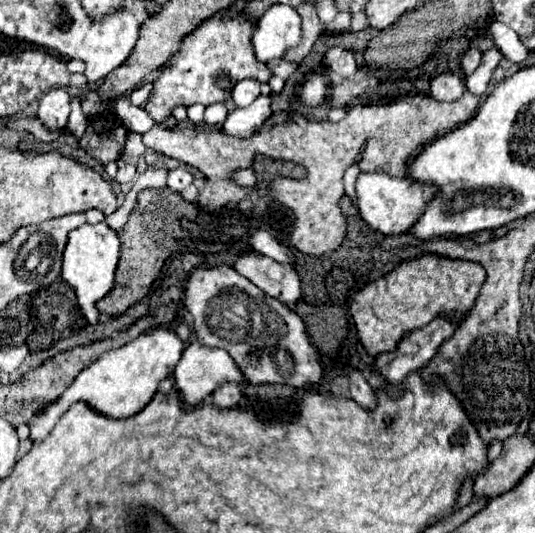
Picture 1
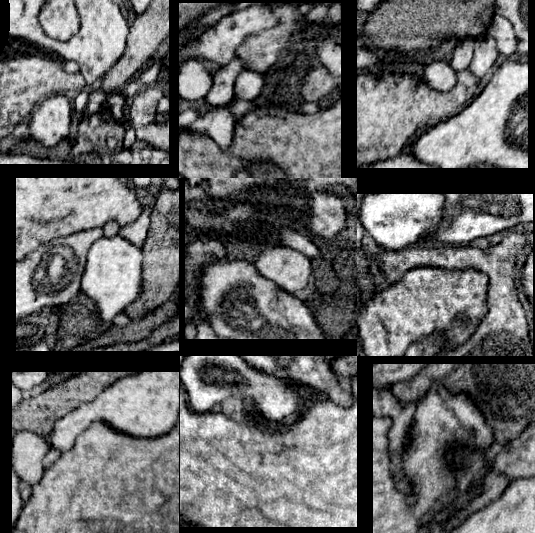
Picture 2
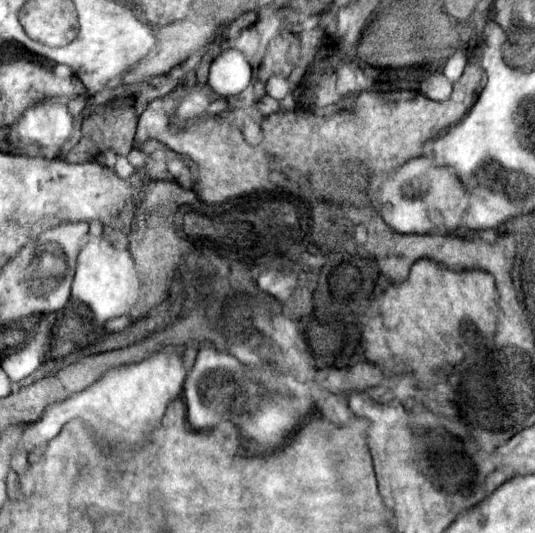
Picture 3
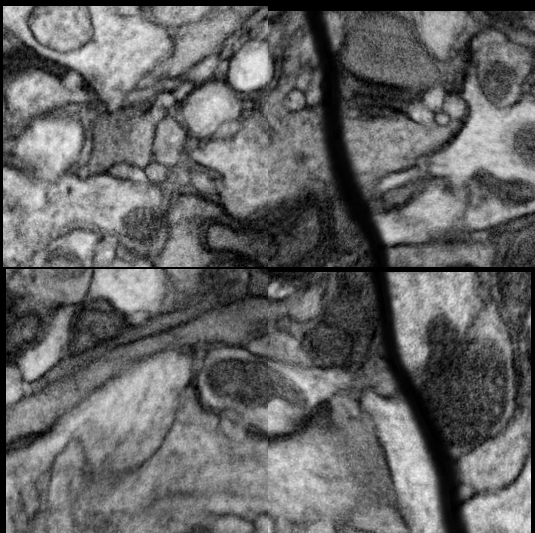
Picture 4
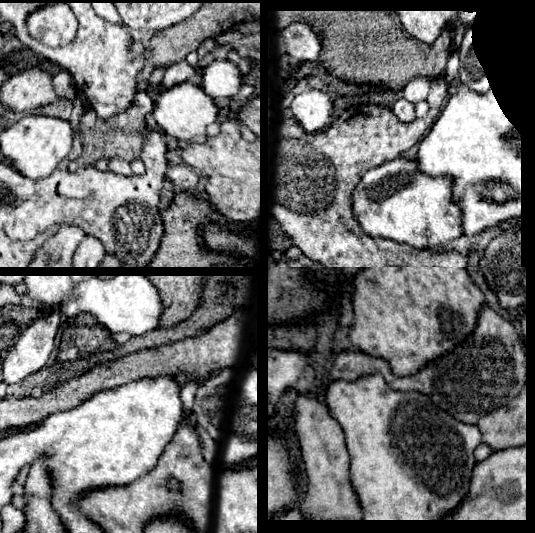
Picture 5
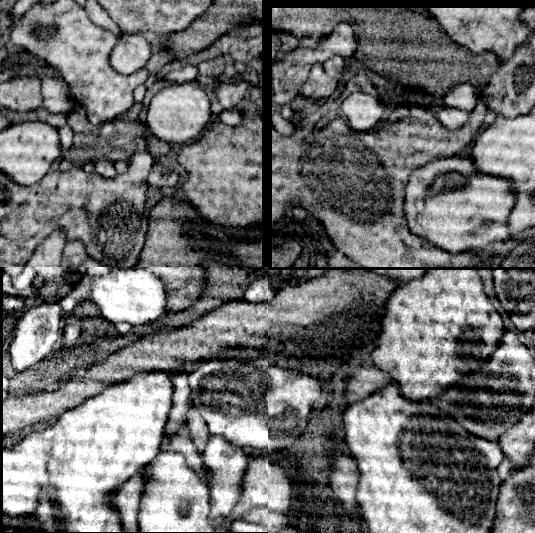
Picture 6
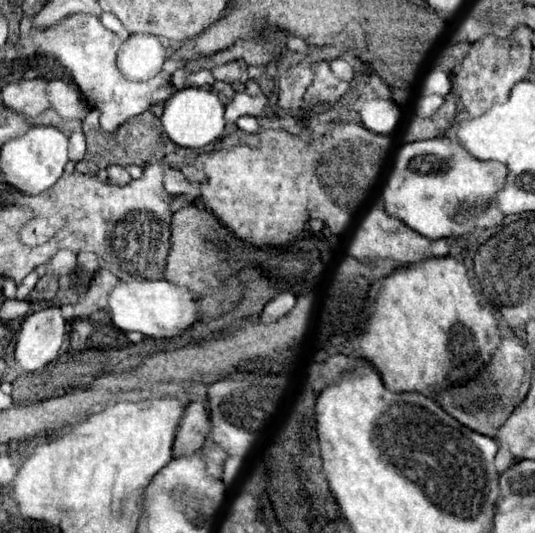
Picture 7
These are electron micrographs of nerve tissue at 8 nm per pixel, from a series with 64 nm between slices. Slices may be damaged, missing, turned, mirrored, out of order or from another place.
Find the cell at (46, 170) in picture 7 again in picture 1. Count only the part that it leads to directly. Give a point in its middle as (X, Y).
(54, 109)

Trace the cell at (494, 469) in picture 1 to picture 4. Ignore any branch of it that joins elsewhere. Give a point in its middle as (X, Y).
(498, 462)

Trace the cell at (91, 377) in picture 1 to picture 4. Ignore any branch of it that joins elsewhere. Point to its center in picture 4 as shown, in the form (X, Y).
(126, 421)

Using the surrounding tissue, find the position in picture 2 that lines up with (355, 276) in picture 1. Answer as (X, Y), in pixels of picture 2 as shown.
(357, 287)

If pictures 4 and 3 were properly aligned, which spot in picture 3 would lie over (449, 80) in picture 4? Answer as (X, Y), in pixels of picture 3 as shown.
(470, 47)

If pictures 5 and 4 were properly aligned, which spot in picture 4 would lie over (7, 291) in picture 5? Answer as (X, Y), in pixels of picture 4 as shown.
(26, 282)

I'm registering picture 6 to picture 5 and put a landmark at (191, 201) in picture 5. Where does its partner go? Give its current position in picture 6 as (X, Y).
(171, 200)

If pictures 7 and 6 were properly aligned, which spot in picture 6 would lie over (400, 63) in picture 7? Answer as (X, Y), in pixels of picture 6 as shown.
(385, 61)

